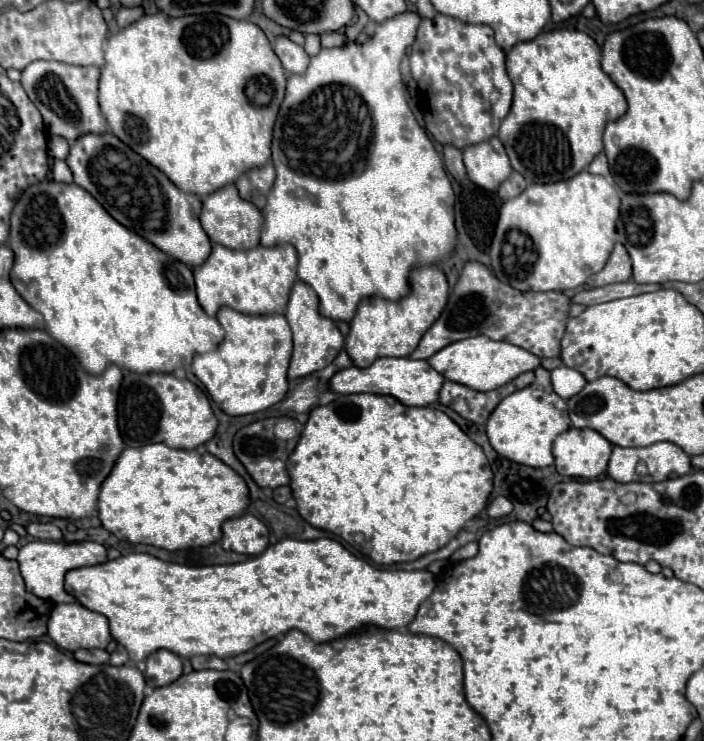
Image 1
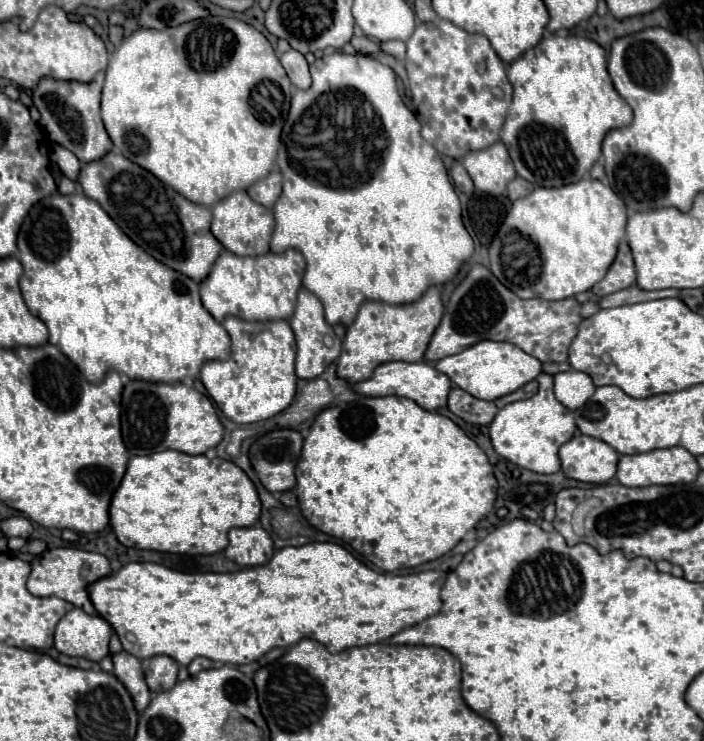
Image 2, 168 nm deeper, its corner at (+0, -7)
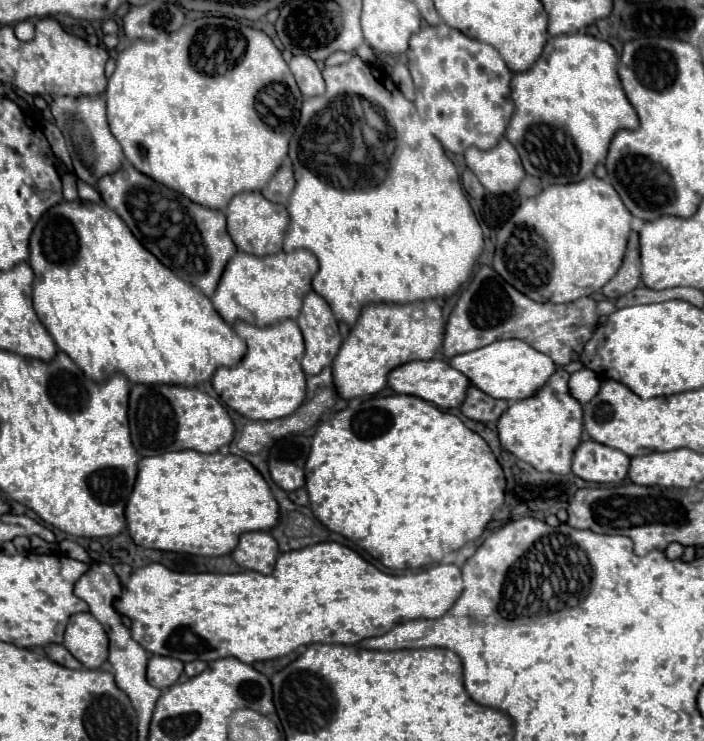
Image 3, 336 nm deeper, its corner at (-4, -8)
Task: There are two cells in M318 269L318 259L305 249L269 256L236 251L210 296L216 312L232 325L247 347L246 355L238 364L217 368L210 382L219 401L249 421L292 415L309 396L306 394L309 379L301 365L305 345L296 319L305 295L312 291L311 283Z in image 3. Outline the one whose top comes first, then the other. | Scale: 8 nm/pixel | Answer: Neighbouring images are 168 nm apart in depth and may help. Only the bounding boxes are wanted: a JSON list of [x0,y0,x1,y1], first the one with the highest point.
[[210,249,318,327],[210,319,309,421]]

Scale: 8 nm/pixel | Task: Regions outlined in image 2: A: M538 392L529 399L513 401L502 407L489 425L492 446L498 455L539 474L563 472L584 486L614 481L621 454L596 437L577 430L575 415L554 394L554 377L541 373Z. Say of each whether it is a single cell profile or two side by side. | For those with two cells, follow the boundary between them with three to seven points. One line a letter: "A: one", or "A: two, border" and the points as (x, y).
A: two, border (577, 430), (558, 450), (561, 471)

